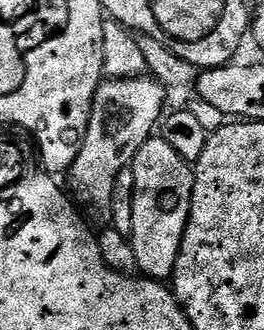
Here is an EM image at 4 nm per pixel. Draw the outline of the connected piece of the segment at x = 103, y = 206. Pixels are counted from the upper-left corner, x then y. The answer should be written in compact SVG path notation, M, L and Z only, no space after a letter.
M150 76L106 80L98 87L88 132L68 171L69 193L79 211L95 227L106 228L113 223L112 196L116 188L116 176L120 176L120 172L124 172L133 163L136 152L140 152L140 148L163 121L167 109L166 95L167 88Z

